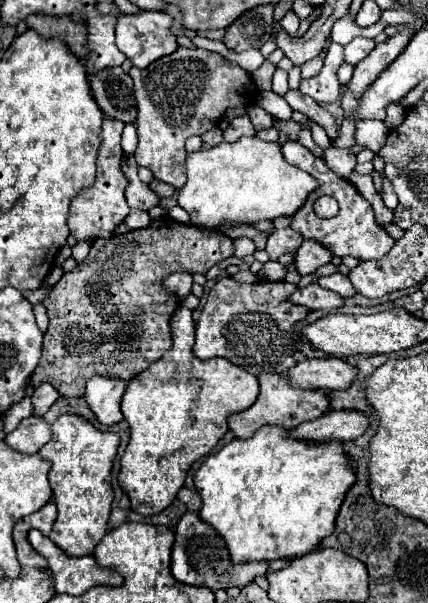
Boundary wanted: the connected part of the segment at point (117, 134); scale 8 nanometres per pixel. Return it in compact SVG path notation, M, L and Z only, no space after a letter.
M104 116L104 124L102 124L102 132L100 132L100 150L98 150L98 160L96 160L96 180L92 186L80 190L80 194L76 194L76 198L72 200L70 206L70 218L68 218L68 226L70 226L70 234L76 240L88 240L88 238L110 238L114 234L114 228L128 216L130 208L126 204L124 198L124 188L126 188L126 176L122 172L122 146L120 146L120 138L122 138L122 122L120 120L112 120L108 116Z

